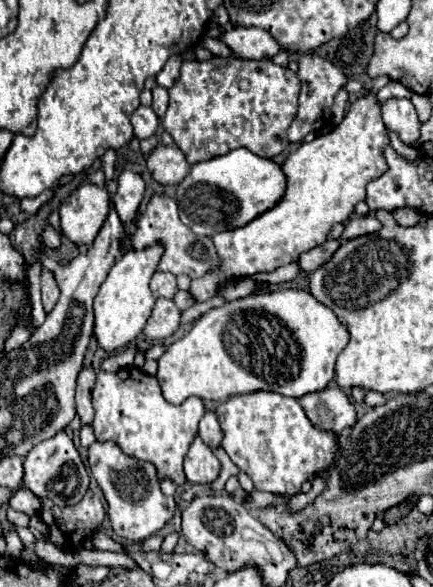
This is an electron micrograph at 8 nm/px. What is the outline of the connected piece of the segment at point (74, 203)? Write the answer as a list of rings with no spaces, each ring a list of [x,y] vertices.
[[[83,183],[59,207],[61,229],[69,241],[89,245],[97,237],[109,213],[109,193],[105,187]]]

